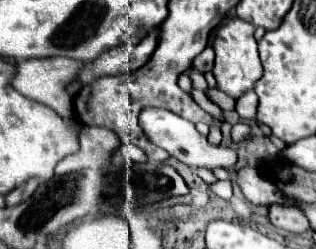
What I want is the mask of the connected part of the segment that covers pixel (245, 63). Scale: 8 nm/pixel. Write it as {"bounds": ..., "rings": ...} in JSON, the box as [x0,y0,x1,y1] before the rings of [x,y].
{"bounds":[212,17,262,97],"rings":[[[230,17],[226,19],[214,33],[214,41],[212,41],[212,49],[216,53],[216,61],[214,61],[214,77],[218,81],[218,89],[228,93],[230,97],[240,97],[244,91],[254,87],[254,81],[262,75],[262,63],[258,57],[258,43],[254,39],[254,25],[238,19],[238,17]]]}

